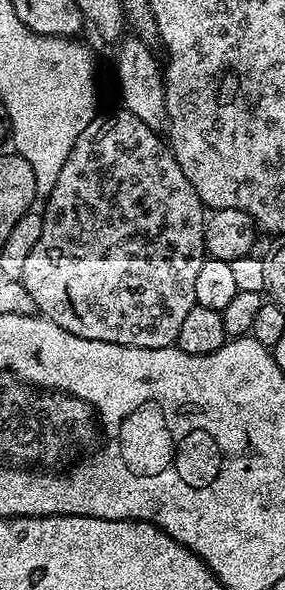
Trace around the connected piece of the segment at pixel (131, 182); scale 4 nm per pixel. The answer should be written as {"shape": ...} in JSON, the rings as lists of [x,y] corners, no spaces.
{"shape":[[[124,108],[116,109],[109,111],[108,114],[100,113],[79,133],[75,147],[69,152],[69,160],[65,160],[65,168],[61,168],[61,176],[57,176],[57,184],[53,184],[53,192],[45,200],[47,210],[42,211],[41,240],[37,240],[33,252],[29,252],[29,257],[25,259],[21,281],[25,284],[25,288],[29,288],[29,296],[33,296],[36,311],[53,324],[65,328],[65,332],[73,336],[133,348],[175,346],[177,332],[181,332],[185,315],[189,312],[189,308],[196,306],[193,287],[197,281],[197,271],[201,269],[205,257],[205,207],[203,201],[197,196],[193,184],[189,184],[185,172],[181,172],[181,164],[177,164],[166,141],[131,112]]]}

